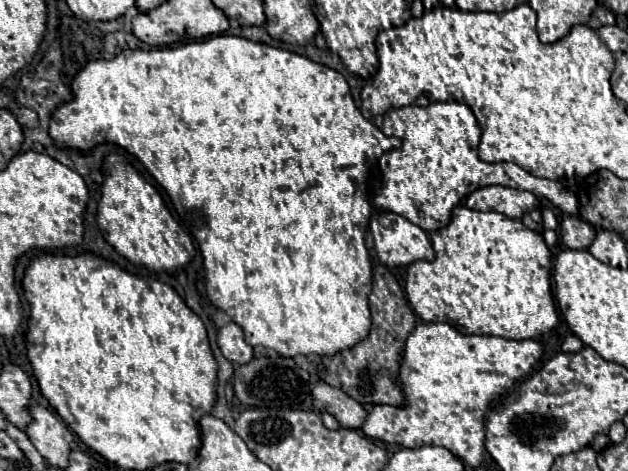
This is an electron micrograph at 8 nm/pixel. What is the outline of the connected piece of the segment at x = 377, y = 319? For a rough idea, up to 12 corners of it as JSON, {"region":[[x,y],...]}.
{"region":[[376,267],[370,335],[324,357],[358,403],[402,405],[396,381],[416,315]]}

